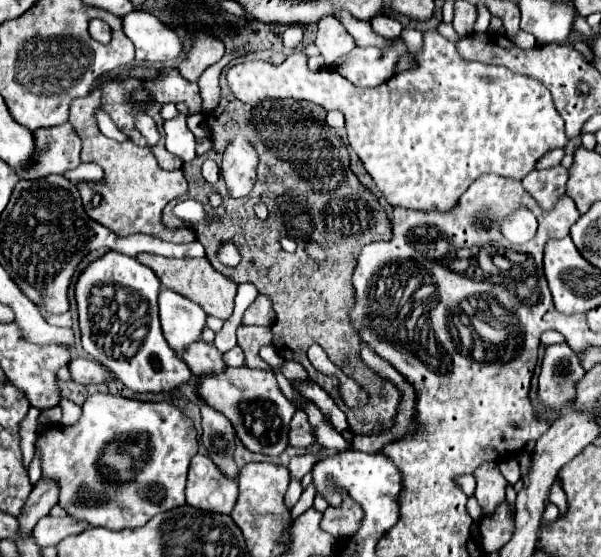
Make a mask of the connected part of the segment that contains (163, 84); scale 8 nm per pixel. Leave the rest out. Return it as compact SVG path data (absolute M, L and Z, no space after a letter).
M160 68L156 78L126 78L126 80L110 80L110 82L100 82L100 92L102 92L102 110L110 114L114 124L136 144L136 146L146 146L146 140L140 140L140 132L134 128L134 116L138 112L144 112L151 117L161 117L159 114L162 104L183 102L188 106L191 114L201 112L202 98L198 92L196 82L188 82L186 78L180 76L176 68Z

